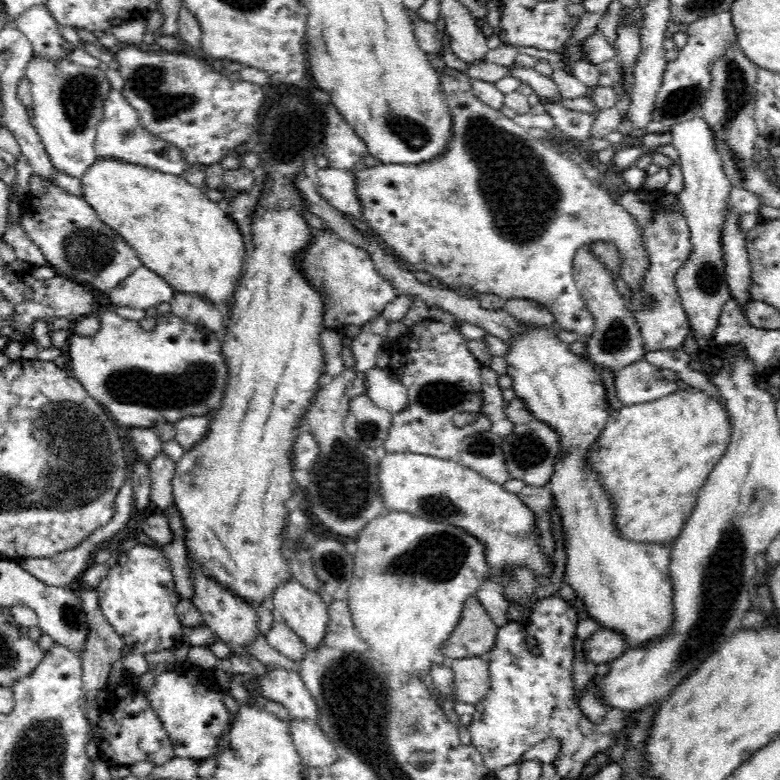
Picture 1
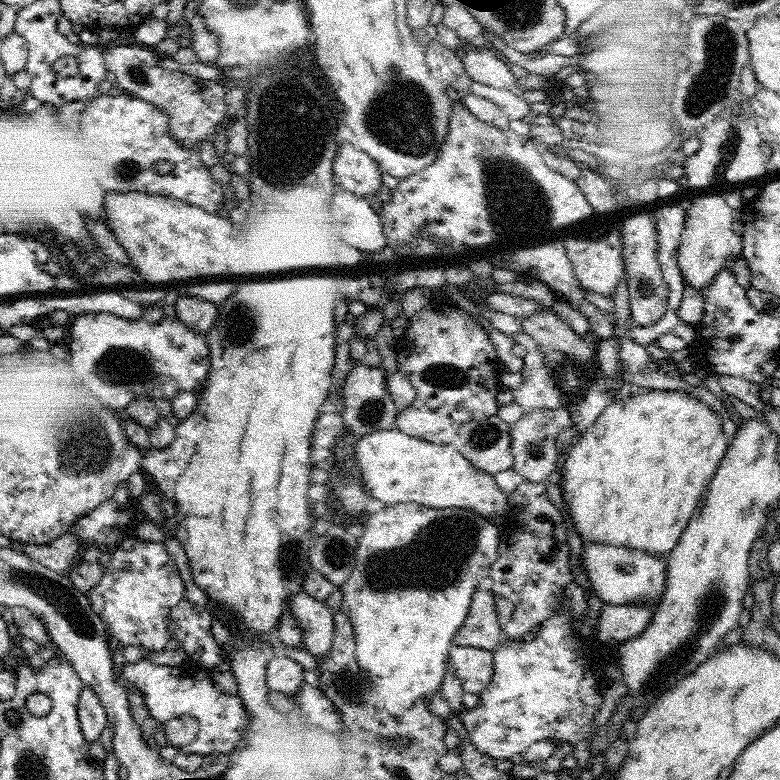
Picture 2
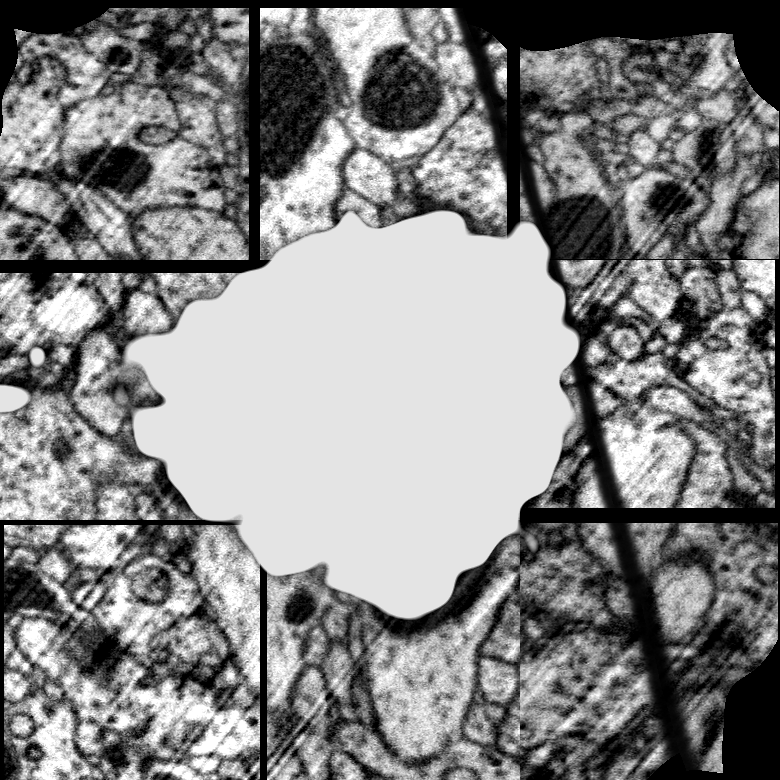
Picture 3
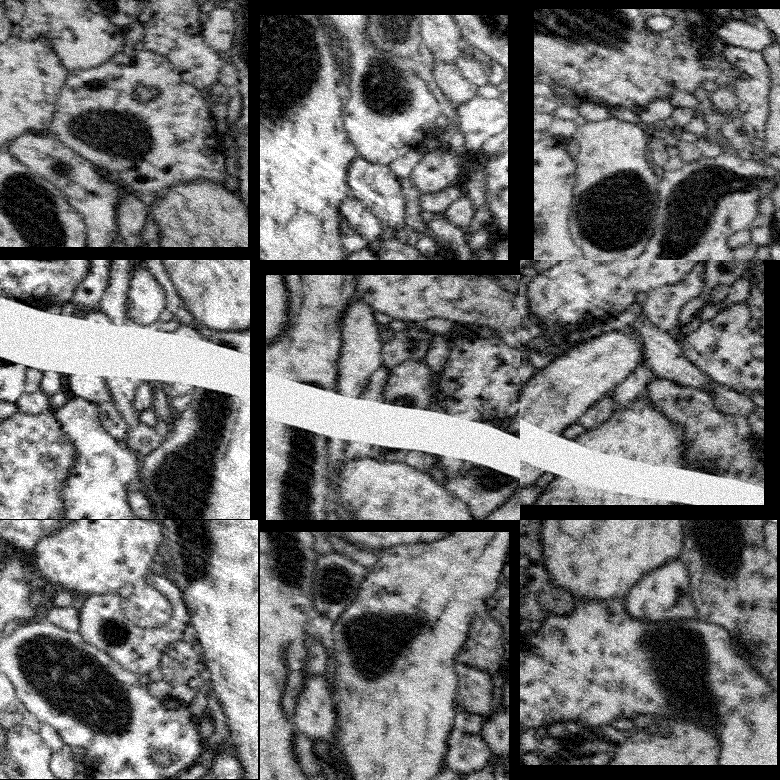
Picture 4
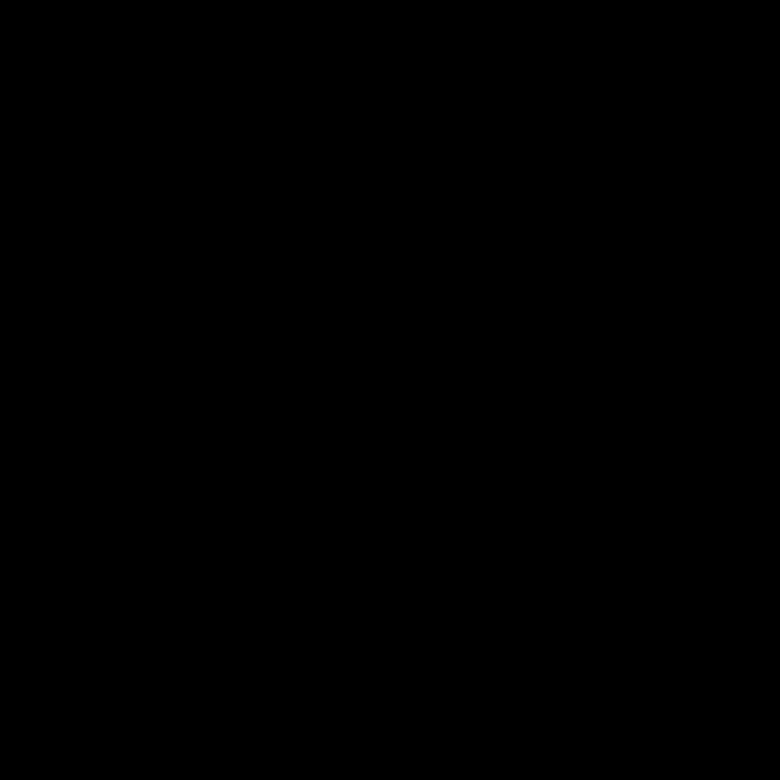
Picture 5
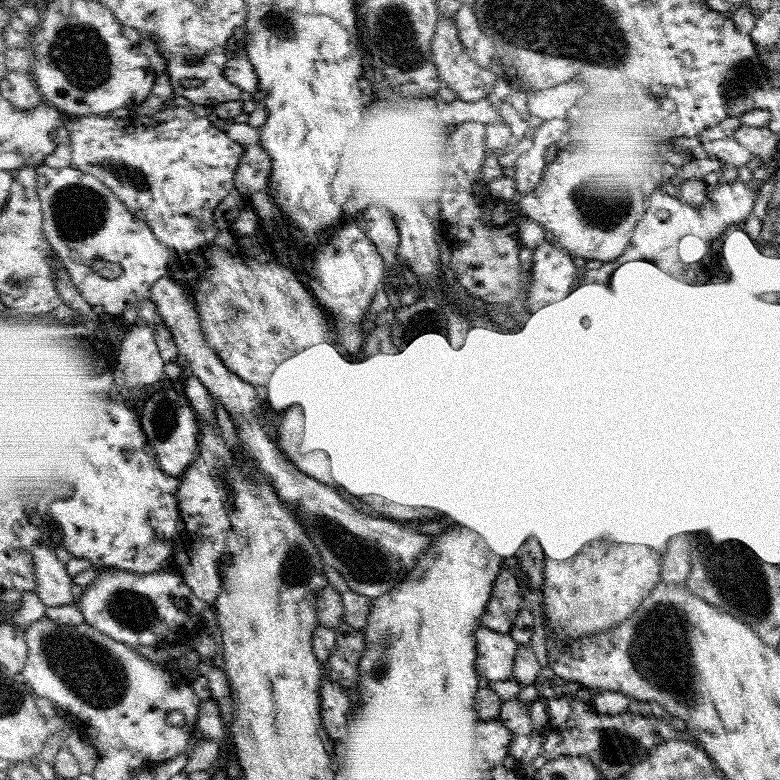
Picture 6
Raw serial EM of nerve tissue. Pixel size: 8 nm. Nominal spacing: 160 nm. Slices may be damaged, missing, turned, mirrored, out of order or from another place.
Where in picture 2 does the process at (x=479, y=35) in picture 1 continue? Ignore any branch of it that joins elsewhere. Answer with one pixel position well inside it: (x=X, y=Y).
(x=487, y=67)

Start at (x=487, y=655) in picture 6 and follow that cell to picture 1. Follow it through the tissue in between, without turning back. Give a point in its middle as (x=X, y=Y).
(x=472, y=680)

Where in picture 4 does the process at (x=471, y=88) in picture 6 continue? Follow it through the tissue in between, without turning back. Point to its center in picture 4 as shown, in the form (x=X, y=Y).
(x=440, y=34)

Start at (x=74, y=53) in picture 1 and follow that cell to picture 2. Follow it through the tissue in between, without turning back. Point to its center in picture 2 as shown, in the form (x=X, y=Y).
(x=39, y=25)

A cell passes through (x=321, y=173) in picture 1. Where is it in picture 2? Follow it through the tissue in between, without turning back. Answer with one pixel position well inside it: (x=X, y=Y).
(x=353, y=220)

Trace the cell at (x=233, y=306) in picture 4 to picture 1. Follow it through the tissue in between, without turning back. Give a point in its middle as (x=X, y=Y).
(x=181, y=235)

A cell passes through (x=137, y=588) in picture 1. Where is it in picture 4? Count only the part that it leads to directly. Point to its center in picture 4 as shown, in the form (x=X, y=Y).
(x=101, y=621)

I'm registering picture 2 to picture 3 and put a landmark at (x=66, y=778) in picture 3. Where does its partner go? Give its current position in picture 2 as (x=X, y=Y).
(x=59, y=771)

